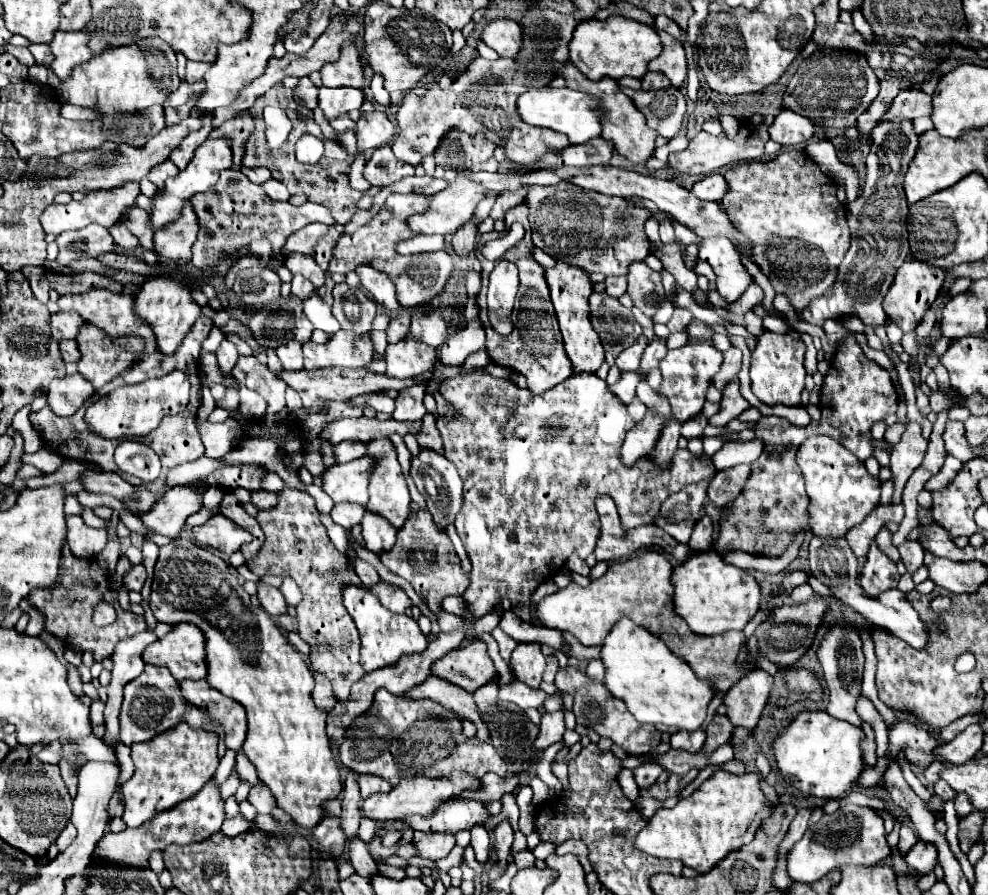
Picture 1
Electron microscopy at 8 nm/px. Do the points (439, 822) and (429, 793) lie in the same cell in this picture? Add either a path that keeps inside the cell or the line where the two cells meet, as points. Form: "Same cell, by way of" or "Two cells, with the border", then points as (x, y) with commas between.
Two cells, with the border (400, 820), (417, 814), (422, 815), (422, 817), (429, 817), (431, 814), (436, 813), (446, 801), (455, 798)

